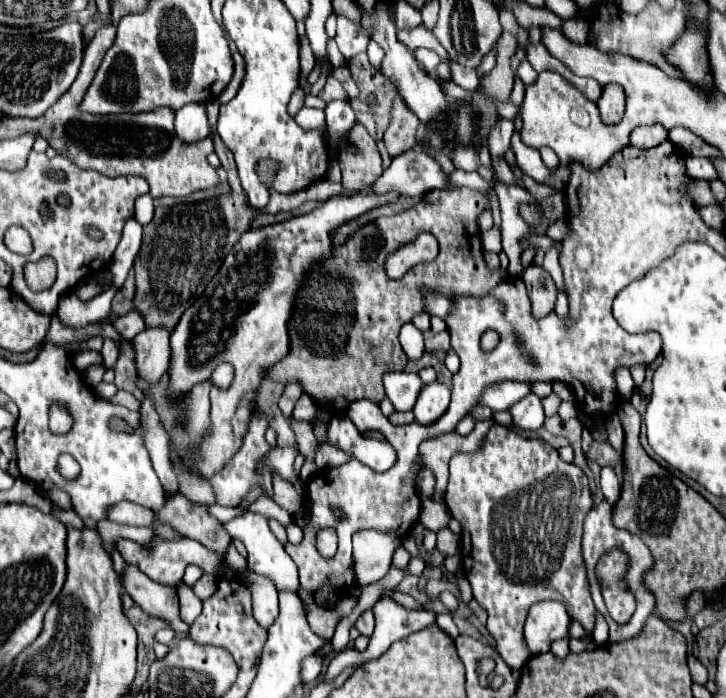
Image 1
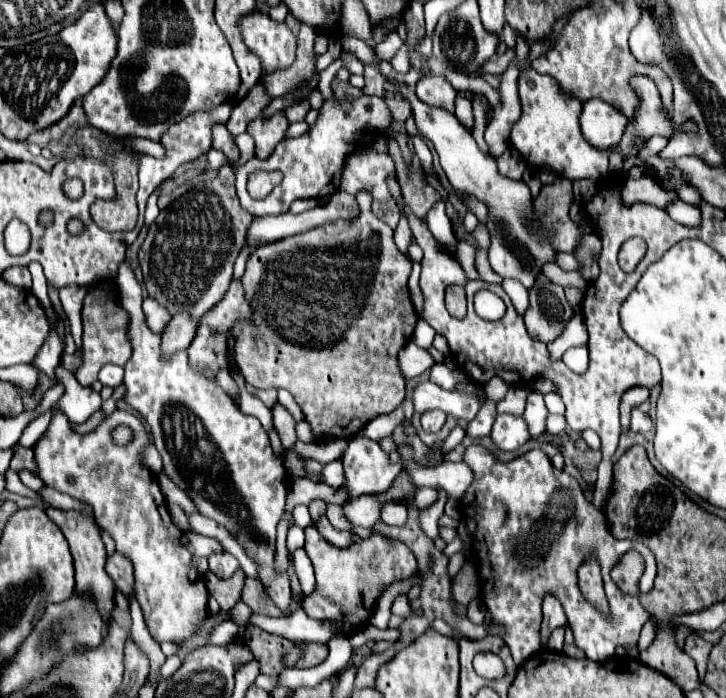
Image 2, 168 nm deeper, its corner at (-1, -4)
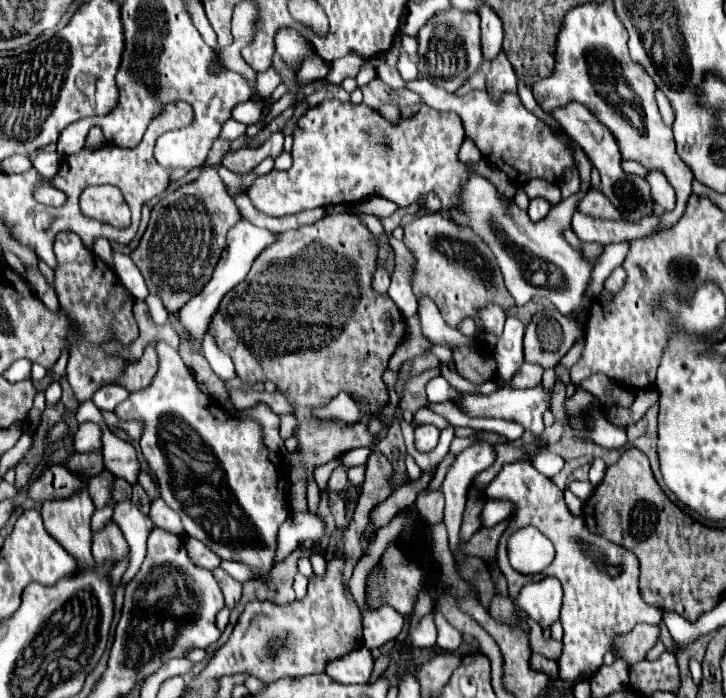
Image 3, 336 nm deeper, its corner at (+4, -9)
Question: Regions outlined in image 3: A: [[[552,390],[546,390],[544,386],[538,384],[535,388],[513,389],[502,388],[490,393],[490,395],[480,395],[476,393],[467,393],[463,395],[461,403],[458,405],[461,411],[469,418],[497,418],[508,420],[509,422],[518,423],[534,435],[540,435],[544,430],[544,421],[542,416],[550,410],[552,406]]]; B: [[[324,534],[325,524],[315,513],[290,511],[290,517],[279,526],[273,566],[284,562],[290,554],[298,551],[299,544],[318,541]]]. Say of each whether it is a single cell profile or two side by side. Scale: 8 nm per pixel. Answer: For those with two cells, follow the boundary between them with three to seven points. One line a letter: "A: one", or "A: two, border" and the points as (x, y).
A: one
B: one

